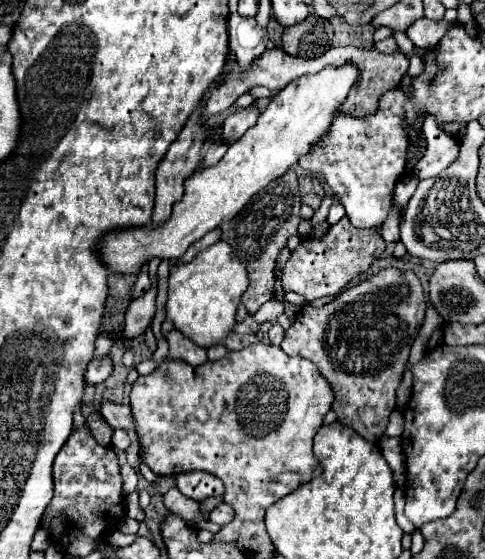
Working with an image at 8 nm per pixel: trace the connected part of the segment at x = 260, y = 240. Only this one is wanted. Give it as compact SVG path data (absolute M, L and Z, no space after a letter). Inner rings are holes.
M288 169L276 181L270 181L256 197L248 201L248 205L228 223L222 225L222 241L228 241L236 253L236 257L246 265L250 285L242 295L242 303L248 315L254 315L266 301L274 299L274 283L276 283L276 257L280 249L286 245L288 237L298 231L300 223L300 191L298 191L298 177L294 169Z

